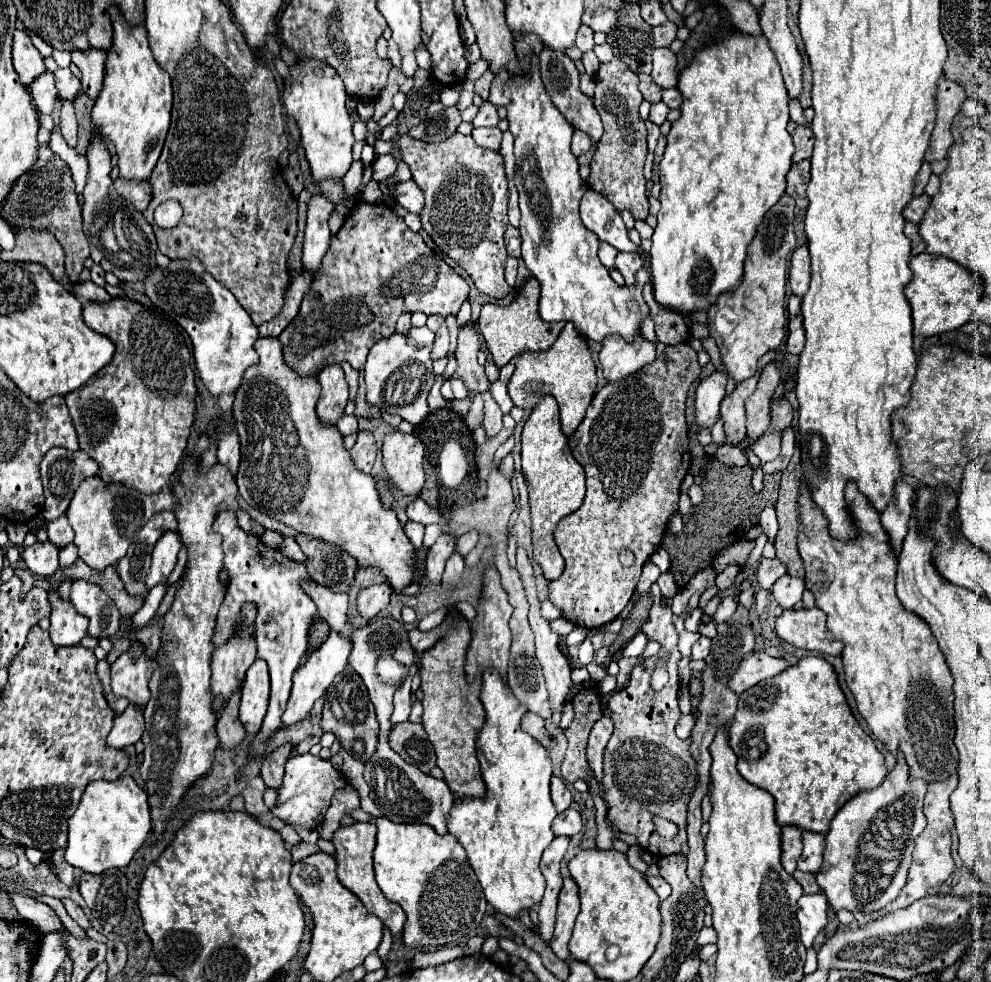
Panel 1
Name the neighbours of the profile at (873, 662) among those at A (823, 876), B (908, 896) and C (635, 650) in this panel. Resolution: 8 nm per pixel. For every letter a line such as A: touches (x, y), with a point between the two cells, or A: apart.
A: touches (908, 769)
B: touches (942, 780)
C: apart

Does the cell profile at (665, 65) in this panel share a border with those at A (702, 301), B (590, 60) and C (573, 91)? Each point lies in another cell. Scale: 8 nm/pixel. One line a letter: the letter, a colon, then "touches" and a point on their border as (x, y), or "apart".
A: touches (679, 79)
B: apart
C: apart

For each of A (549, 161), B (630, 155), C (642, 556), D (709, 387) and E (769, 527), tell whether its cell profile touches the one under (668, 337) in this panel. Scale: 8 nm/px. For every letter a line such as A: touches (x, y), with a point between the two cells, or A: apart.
A: touches (644, 299)
B: apart
C: touches (676, 344)
D: apart
E: apart

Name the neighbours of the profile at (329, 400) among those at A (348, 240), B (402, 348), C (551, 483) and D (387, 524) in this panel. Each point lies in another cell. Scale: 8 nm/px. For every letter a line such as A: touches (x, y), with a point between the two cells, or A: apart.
A: touches (327, 365)
B: apart
C: apart
D: touches (316, 404)

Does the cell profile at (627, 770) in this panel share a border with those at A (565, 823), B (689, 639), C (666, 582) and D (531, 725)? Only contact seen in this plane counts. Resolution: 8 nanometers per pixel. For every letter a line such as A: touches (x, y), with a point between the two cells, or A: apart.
A: apart
B: touches (678, 647)
C: touches (660, 592)
D: apart

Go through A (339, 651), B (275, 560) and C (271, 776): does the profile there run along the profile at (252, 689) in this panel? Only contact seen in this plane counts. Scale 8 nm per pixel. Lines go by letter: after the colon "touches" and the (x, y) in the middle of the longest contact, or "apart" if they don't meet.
A: apart
B: touches (269, 694)
C: apart

